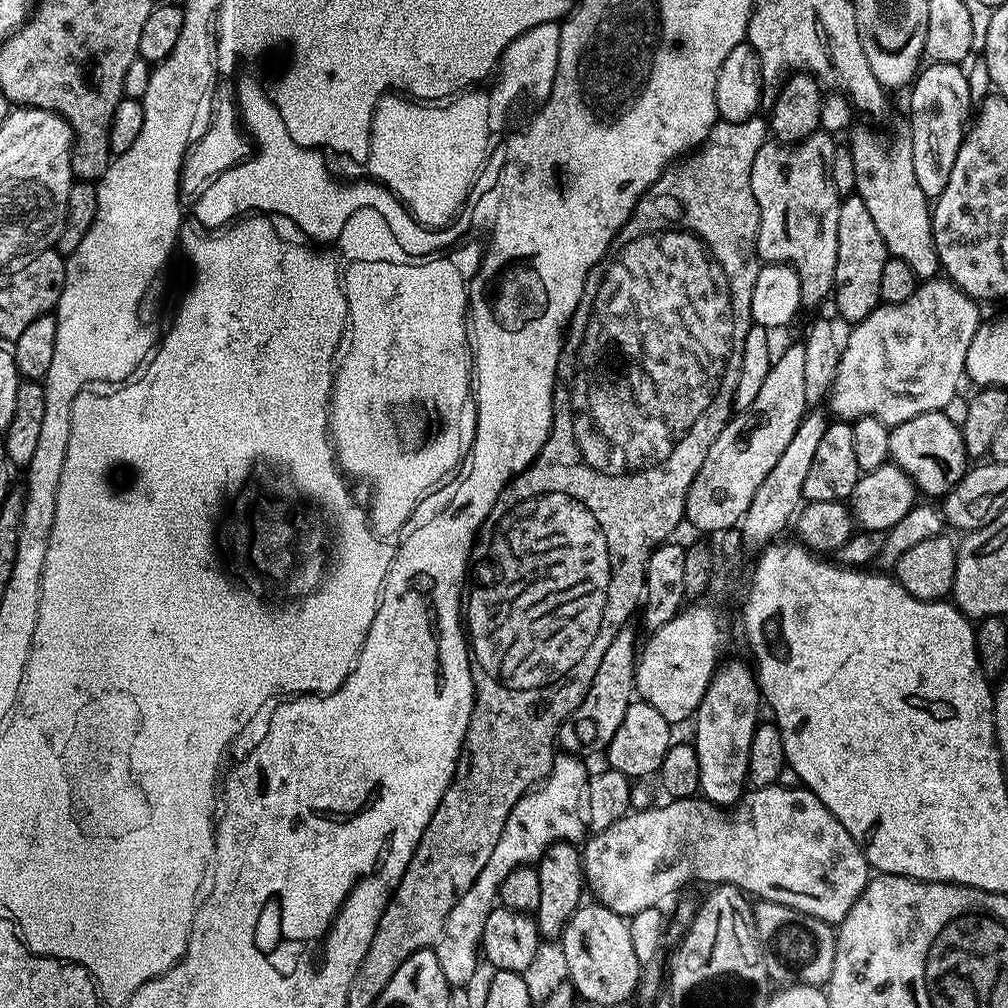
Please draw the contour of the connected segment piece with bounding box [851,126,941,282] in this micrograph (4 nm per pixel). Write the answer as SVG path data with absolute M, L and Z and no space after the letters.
M902 126L887 144L878 133L858 128L851 133L855 195L866 202L866 210L870 210L870 218L874 218L878 234L882 234L882 242L886 242L889 257L906 262L906 266L914 270L917 281L931 280L941 271L940 259L932 241L930 200L919 188L914 172L911 130Z

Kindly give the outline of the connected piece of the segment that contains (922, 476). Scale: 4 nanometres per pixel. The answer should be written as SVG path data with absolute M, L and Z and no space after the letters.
M947 411L927 412L918 414L918 418L910 418L906 422L895 425L889 431L890 450L888 451L891 463L898 465L915 484L917 493L928 496L937 496L943 498L948 495L951 488L966 475L966 469L970 464L970 457L964 451L964 438L962 428L959 423L956 424L948 417Z

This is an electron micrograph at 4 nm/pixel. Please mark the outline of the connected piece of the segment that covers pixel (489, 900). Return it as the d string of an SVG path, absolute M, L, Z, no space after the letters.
M560 754L553 759L552 769L548 776L539 786L533 787L514 806L506 826L502 830L502 838L498 838L498 846L494 846L494 854L490 854L490 862L482 866L482 874L470 886L470 890L460 893L460 899L450 910L446 918L446 926L440 939L434 945L434 951L438 958L438 966L442 966L442 974L446 974L446 982L453 989L464 990L468 983L476 976L476 967L482 964L482 949L480 939L482 930L486 926L486 918L491 914L493 908L498 904L498 893L503 880L514 870L528 865L535 865L544 857L551 844L562 844L565 842L580 842L586 836L586 789L589 785L590 772L584 769L585 761L579 756L571 754Z

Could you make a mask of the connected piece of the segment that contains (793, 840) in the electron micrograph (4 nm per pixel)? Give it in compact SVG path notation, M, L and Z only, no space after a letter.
M779 783L768 788L753 787L745 791L740 803L731 810L718 808L703 798L689 798L669 799L661 808L629 811L620 820L587 837L582 848L587 891L596 895L595 903L629 918L642 910L668 910L691 880L701 880L707 886L732 884L756 900L778 902L833 926L839 925L868 885L869 862L844 824L834 818L812 791L804 786L780 787Z

